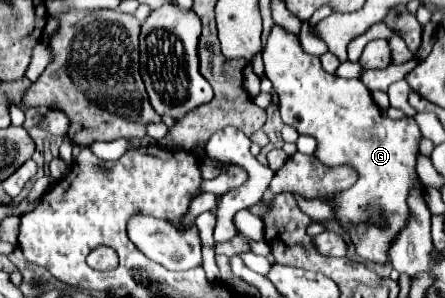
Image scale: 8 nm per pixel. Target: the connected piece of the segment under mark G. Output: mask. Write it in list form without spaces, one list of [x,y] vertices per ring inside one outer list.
[[[277,24],[271,28],[271,34],[263,48],[263,62],[265,62],[265,76],[273,82],[273,88],[279,96],[279,112],[283,122],[293,126],[299,134],[307,134],[317,140],[315,158],[325,166],[349,164],[355,166],[355,170],[359,170],[359,180],[349,190],[341,192],[335,200],[327,200],[327,204],[333,208],[339,224],[345,230],[349,230],[355,252],[365,262],[385,264],[389,260],[389,248],[393,240],[407,226],[409,220],[407,198],[419,180],[415,164],[419,156],[419,142],[423,136],[419,132],[417,122],[413,118],[401,118],[401,120],[385,118],[381,108],[373,102],[371,92],[365,88],[365,84],[359,78],[345,80],[327,74],[321,68],[319,56],[307,54],[299,44],[299,36],[283,30]]]

